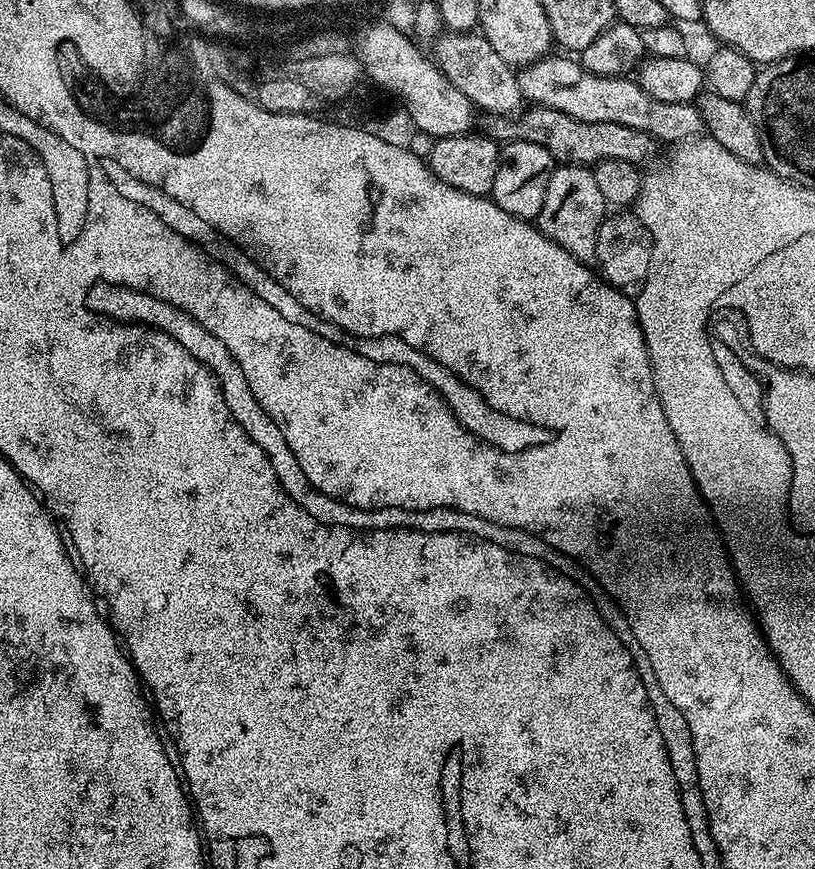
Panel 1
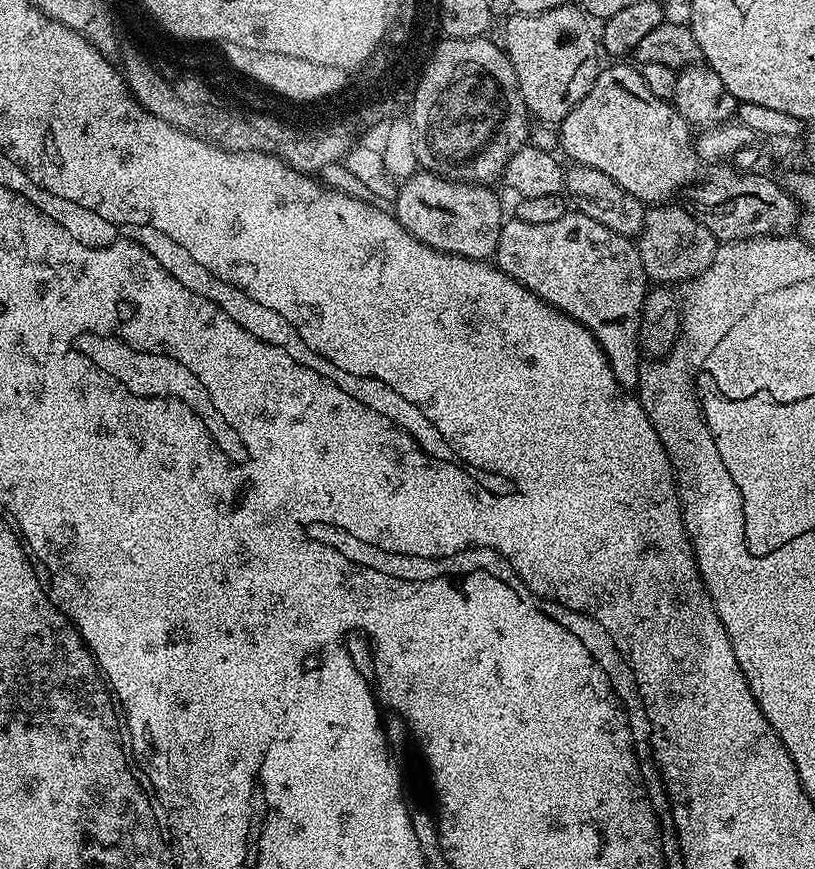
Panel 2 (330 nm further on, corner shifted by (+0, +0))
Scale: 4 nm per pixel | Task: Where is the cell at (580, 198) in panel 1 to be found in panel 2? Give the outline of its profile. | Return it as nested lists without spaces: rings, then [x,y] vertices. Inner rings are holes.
[[[579,210],[565,211],[564,216],[554,222],[537,224],[508,218],[500,227],[494,264],[510,278],[517,280],[522,287],[542,298],[550,307],[586,326],[586,330],[594,334],[598,346],[602,346],[610,362],[610,370],[621,388],[632,390],[639,385],[642,367],[640,315],[644,297],[650,291],[650,281],[642,266],[640,249],[629,237],[614,234],[610,226],[594,222],[594,218],[582,214]]]

